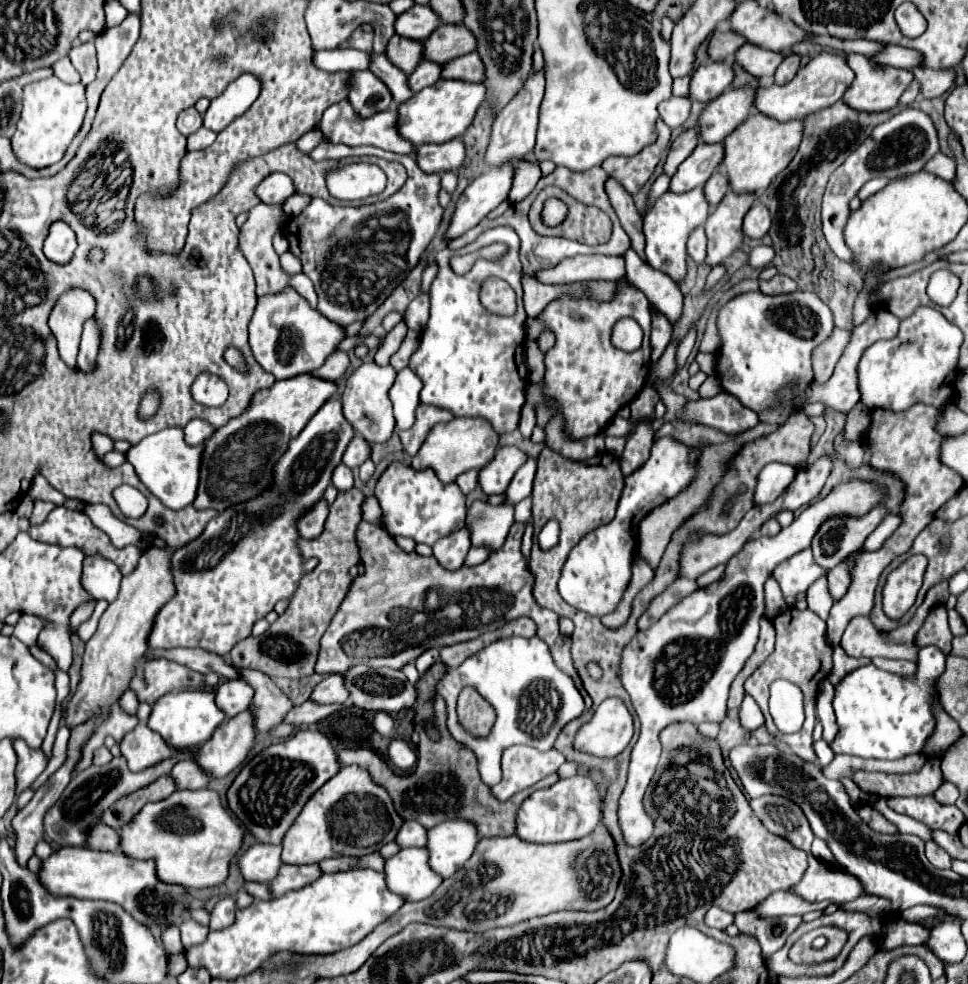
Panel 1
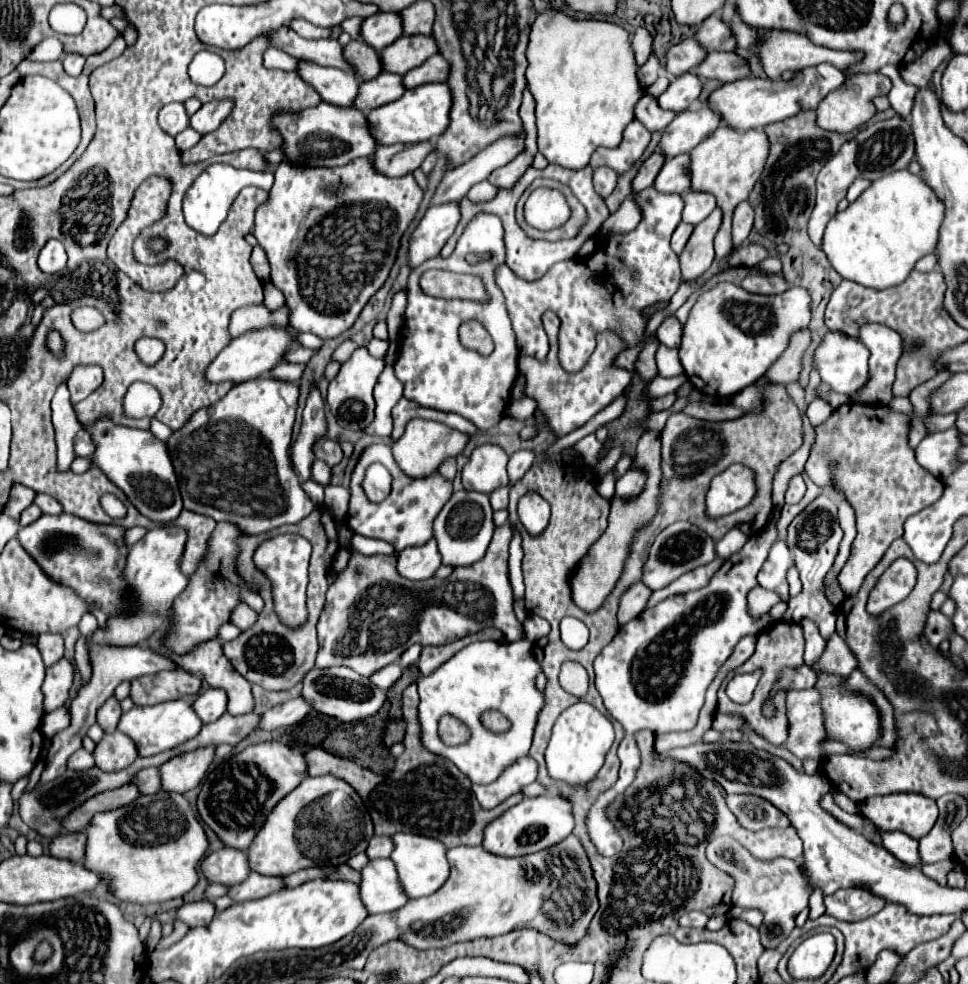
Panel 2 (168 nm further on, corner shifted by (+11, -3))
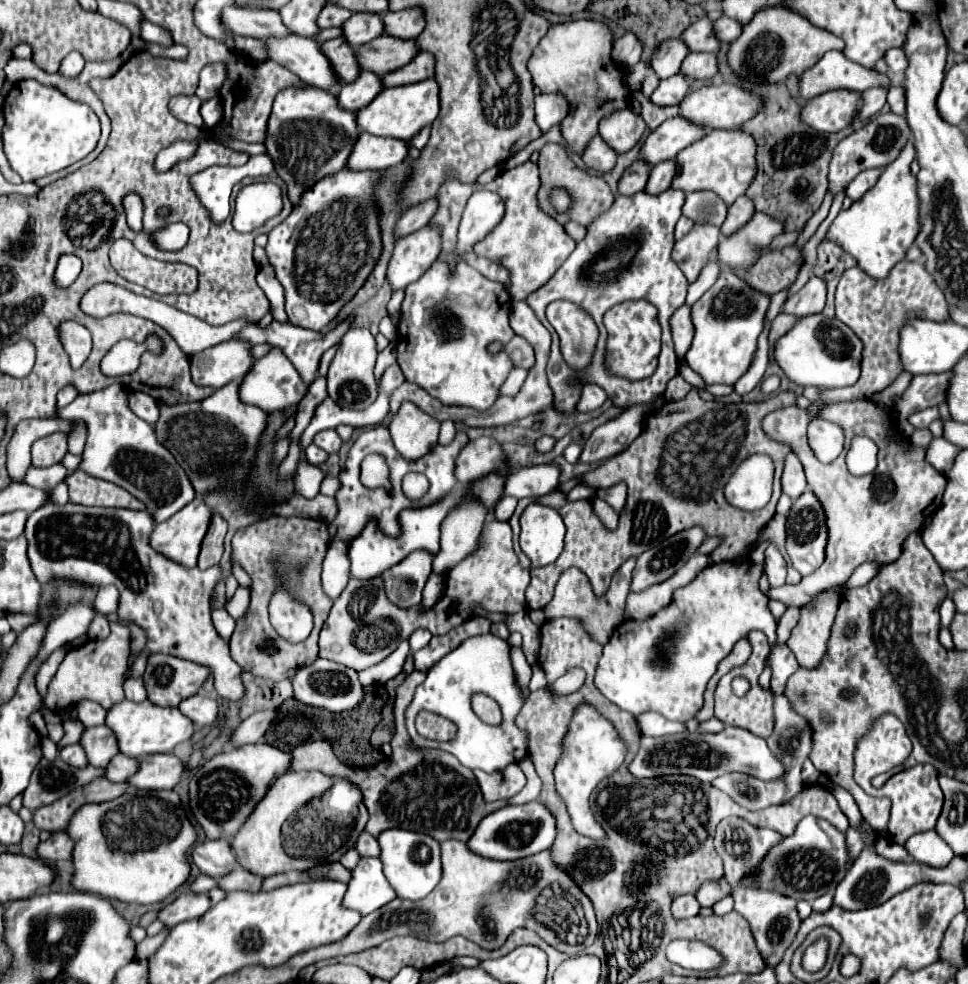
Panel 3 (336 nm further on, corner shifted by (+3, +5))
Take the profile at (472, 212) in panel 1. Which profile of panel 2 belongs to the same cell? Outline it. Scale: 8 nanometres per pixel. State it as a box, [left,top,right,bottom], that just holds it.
[409,201,461,267]

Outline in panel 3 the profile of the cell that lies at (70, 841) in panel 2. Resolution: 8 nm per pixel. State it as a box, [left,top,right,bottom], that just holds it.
[37,831,73,863]

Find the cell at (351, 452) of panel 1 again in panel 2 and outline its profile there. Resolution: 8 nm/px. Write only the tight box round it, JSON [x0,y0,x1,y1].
[315,439,343,467]

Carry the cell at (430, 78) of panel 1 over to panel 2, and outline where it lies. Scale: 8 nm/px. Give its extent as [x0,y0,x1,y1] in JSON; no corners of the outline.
[355,71,405,113]

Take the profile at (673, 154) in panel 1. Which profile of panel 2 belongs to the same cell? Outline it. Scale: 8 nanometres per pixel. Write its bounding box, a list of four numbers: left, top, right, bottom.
[633,153,665,191]

